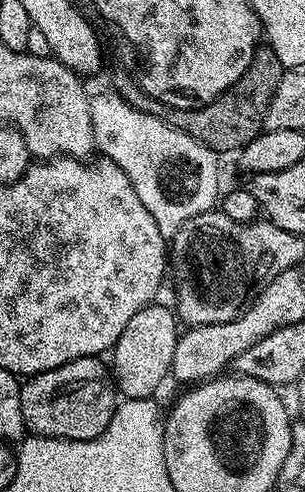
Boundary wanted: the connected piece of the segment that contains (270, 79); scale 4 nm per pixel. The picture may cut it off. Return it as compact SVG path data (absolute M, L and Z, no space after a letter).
M268 45L258 46L255 57L243 73L243 77L228 91L224 91L218 99L206 102L198 111L188 111L185 107L169 107L164 98L157 98L157 107L153 107L153 116L164 119L173 127L178 127L192 139L205 143L212 151L240 152L256 135L261 134L267 123L271 97L279 85L283 68L279 57L275 57L273 50Z

